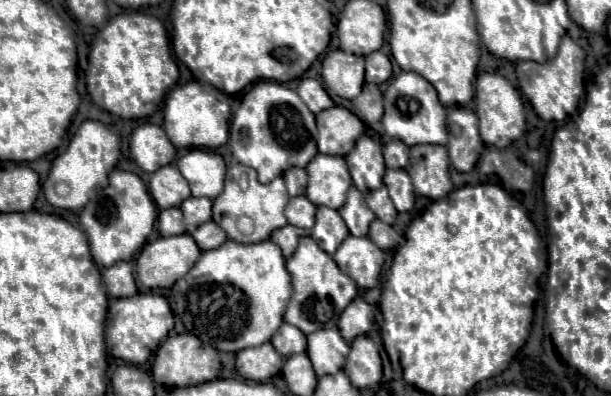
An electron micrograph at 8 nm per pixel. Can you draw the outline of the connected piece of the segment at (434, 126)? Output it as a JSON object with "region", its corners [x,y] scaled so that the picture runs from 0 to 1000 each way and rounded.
{"region":[[[656,182],[637,207],[630,227],[630,288],[627,323],[630,338],[663,359],[666,369],[679,364],[728,364],[732,323],[728,323],[728,268],[718,258],[712,222],[679,182]]]}

